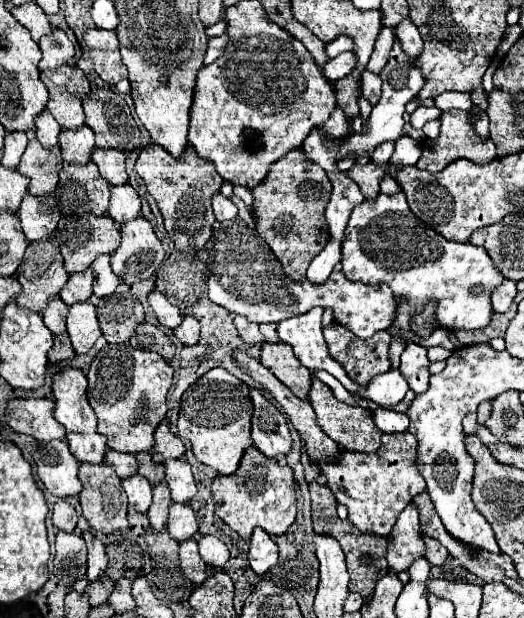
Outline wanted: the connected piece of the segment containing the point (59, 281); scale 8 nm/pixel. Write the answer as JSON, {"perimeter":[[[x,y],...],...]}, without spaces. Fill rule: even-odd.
{"perimeter":[[[42,239],[42,241],[34,241],[26,247],[26,253],[24,253],[24,261],[20,263],[18,271],[16,271],[16,279],[20,281],[22,285],[22,291],[18,293],[16,297],[16,303],[20,307],[26,307],[30,311],[44,311],[46,303],[48,303],[48,297],[50,295],[58,295],[60,289],[66,285],[68,281],[68,273],[64,269],[64,261],[62,261],[62,255],[60,255],[60,249],[58,249],[58,241],[56,239]]]}

